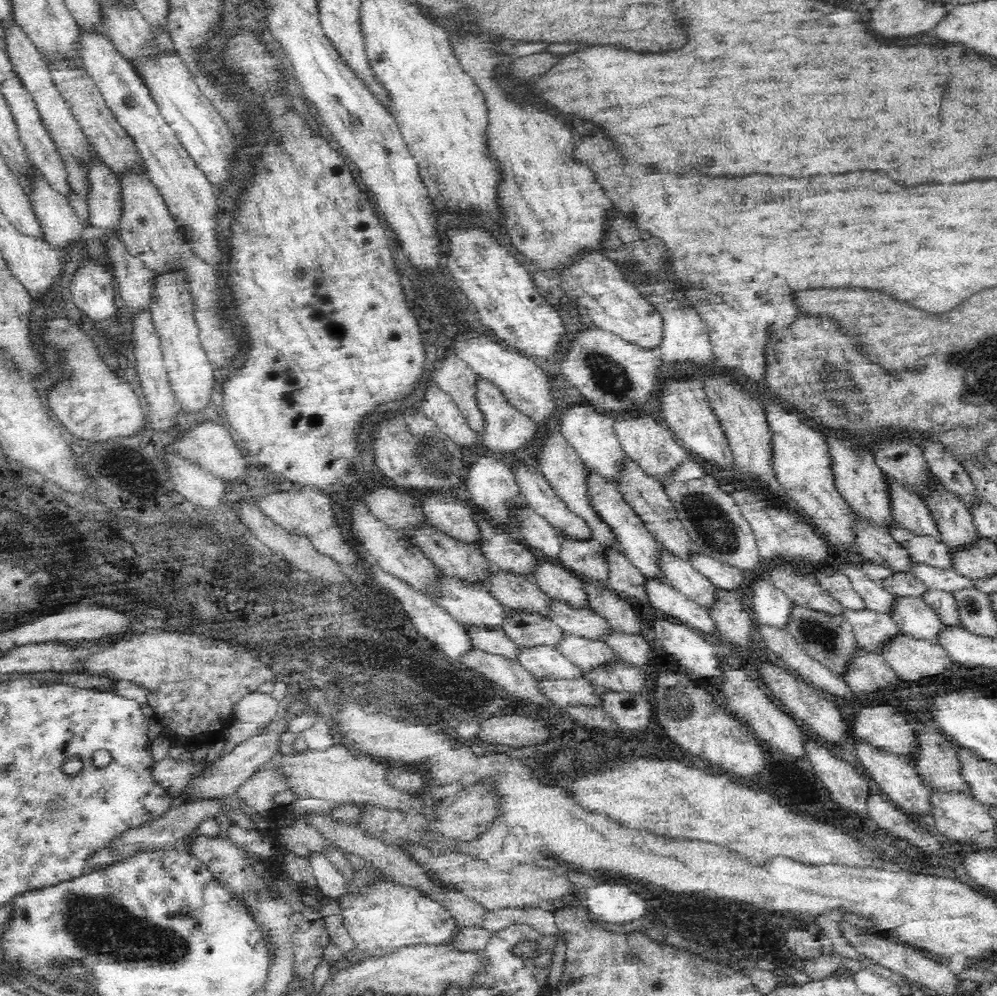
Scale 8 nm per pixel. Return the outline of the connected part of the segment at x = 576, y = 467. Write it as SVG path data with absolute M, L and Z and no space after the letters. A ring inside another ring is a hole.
M559 429L557 432L548 432L548 436L544 438L543 443L541 459L537 462L537 470L551 483L552 488L566 504L566 507L587 522L587 525L591 528L592 539L600 543L607 551L616 551L616 553L625 556L613 526L610 526L604 520L604 517L600 517L600 514L596 511L595 499L592 494L589 494L589 471L578 452L567 444Z

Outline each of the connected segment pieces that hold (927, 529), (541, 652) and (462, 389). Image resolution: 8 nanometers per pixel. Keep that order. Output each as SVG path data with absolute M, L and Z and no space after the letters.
M890 479L894 498L894 517L908 533L914 536L930 537L941 540L941 532L934 515L920 497L912 495L902 484Z
M546 646L533 649L521 649L520 664L539 681L571 681L584 677L584 672L574 663L570 663L562 652Z
M452 352L443 362L437 365L435 375L432 375L434 383L458 406L470 429L484 436L488 425L478 401L478 376Z

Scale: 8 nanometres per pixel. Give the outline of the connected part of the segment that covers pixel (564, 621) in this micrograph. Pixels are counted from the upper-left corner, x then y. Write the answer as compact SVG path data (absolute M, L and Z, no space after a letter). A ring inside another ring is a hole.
M554 601L551 619L564 631L566 637L578 637L590 642L607 643L615 630L605 618L590 609L570 609Z

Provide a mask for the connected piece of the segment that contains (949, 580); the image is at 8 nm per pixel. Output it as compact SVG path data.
M915 563L917 577L929 588L929 590L940 591L954 595L970 589L978 589L976 583L970 579L960 576L955 569L938 570L932 566L918 565Z

